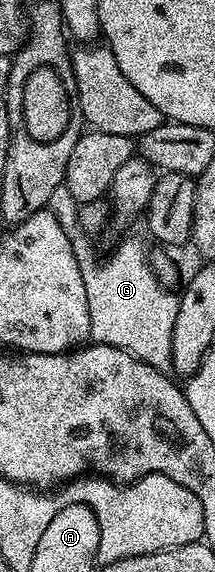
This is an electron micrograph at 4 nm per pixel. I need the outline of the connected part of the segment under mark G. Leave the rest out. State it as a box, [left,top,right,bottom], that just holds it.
[75,240,178,369]

